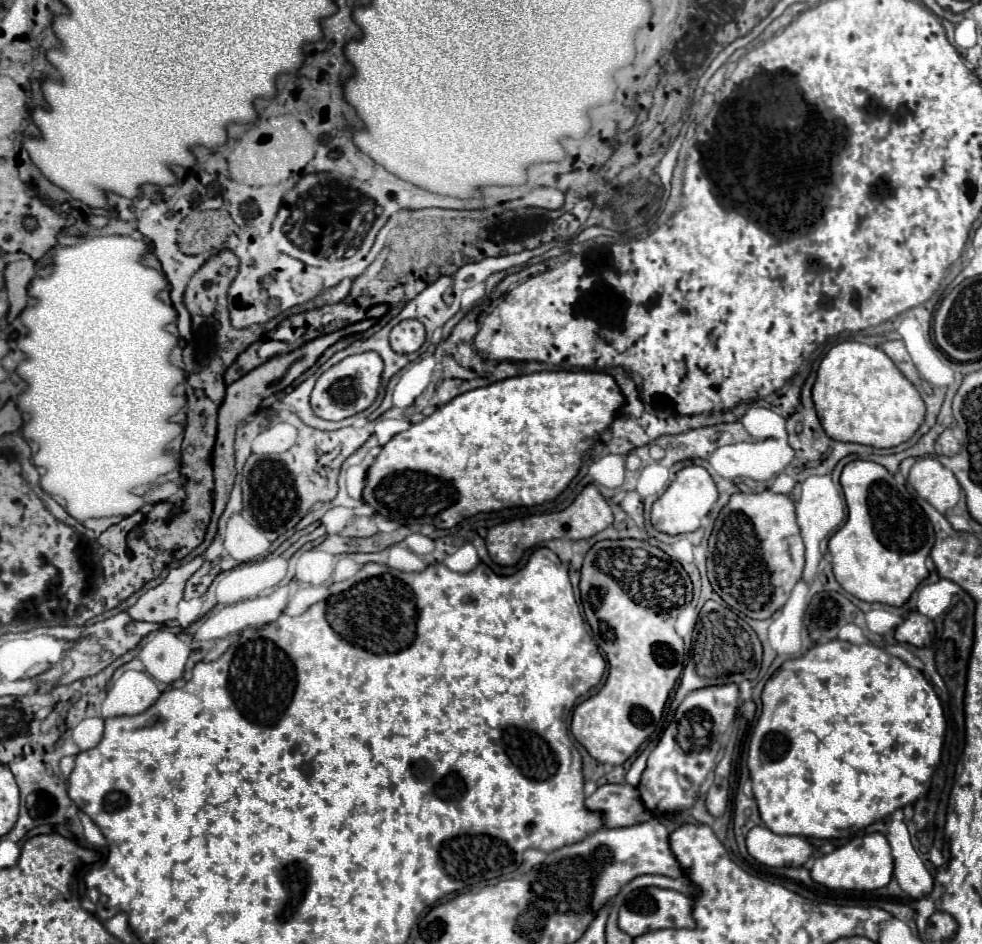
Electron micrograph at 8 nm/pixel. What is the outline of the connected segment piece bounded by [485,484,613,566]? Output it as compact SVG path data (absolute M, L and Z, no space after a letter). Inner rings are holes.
M587 484L573 504L561 512L549 512L549 514L537 514L537 516L525 516L517 518L511 522L501 522L493 526L487 532L487 550L491 554L491 560L499 566L513 566L519 562L525 550L533 548L535 544L543 540L553 540L553 538L569 538L569 540L581 540L581 538L591 538L597 532L605 530L613 522L613 512L605 498L599 494L599 490L593 484Z

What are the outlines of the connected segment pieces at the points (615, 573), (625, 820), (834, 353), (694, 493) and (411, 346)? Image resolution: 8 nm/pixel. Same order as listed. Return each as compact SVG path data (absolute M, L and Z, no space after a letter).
M635 538L621 540L601 540L595 542L585 554L581 566L581 604L585 618L593 630L593 638L605 652L609 662L609 676L601 690L575 706L571 718L571 734L575 740L601 764L623 764L655 730L665 702L669 698L675 680L683 672L685 646L681 636L675 632L673 624L677 620L679 608L691 600L693 586L683 570L683 566L669 558L661 548Z
M603 784L585 798L585 806L589 810L601 810L607 828L633 826L651 818L637 788L631 784Z
M845 340L835 344L819 362L817 380L811 388L813 404L825 434L839 442L857 442L875 448L893 448L907 442L925 418L925 402L915 390L915 386L897 370L893 360L877 346L867 346L855 340Z
M685 466L677 472L675 480L669 484L665 494L653 504L651 510L651 524L667 534L681 534L681 532L695 532L701 526L701 518L709 514L717 500L717 488L711 480L709 472L703 466Z
M403 320L393 326L389 334L389 344L397 354L411 354L425 342L425 328L419 320Z

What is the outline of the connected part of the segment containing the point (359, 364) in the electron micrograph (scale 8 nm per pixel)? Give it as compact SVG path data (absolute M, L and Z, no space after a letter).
M361 352L361 354L347 356L345 360L331 366L327 372L323 372L317 378L309 400L313 412L323 420L343 420L363 412L373 404L377 396L381 372L383 372L383 360L381 356L377 356L377 352Z

